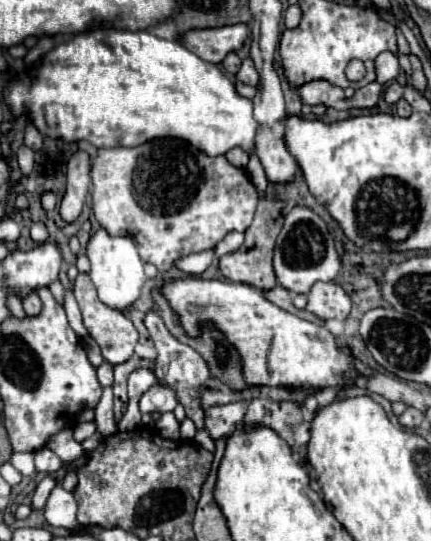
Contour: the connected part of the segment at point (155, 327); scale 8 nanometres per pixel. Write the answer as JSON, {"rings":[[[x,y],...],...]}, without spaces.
{"rings":[[[148,311],[148,313],[144,315],[144,325],[146,325],[146,329],[148,329],[148,333],[150,333],[150,337],[152,337],[156,349],[158,349],[154,373],[156,373],[162,381],[166,379],[164,383],[166,383],[168,387],[176,389],[178,401],[186,407],[186,415],[194,421],[194,425],[196,425],[198,429],[204,429],[204,411],[202,411],[202,407],[200,407],[200,403],[198,403],[198,391],[202,389],[204,379],[210,377],[210,371],[208,371],[208,367],[206,367],[206,361],[204,361],[192,347],[188,347],[188,345],[180,343],[176,337],[172,337],[172,333],[166,329],[162,317],[160,317],[156,311]]]}

